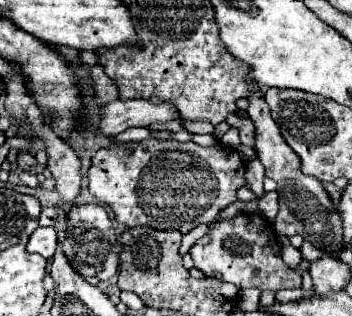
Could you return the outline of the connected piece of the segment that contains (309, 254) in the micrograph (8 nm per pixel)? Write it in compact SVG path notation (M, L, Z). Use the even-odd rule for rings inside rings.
M307 240L304 241L300 251L302 258L308 260L309 262L317 260L319 255L323 255L324 253L321 249L312 246L312 244L310 244Z

